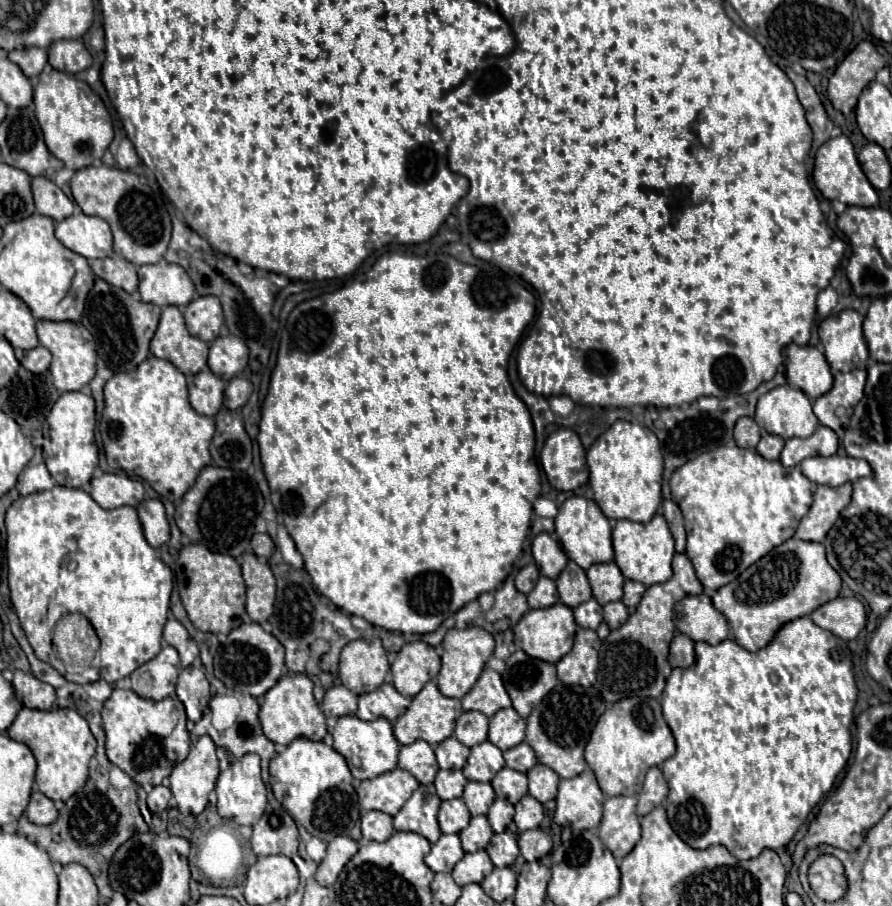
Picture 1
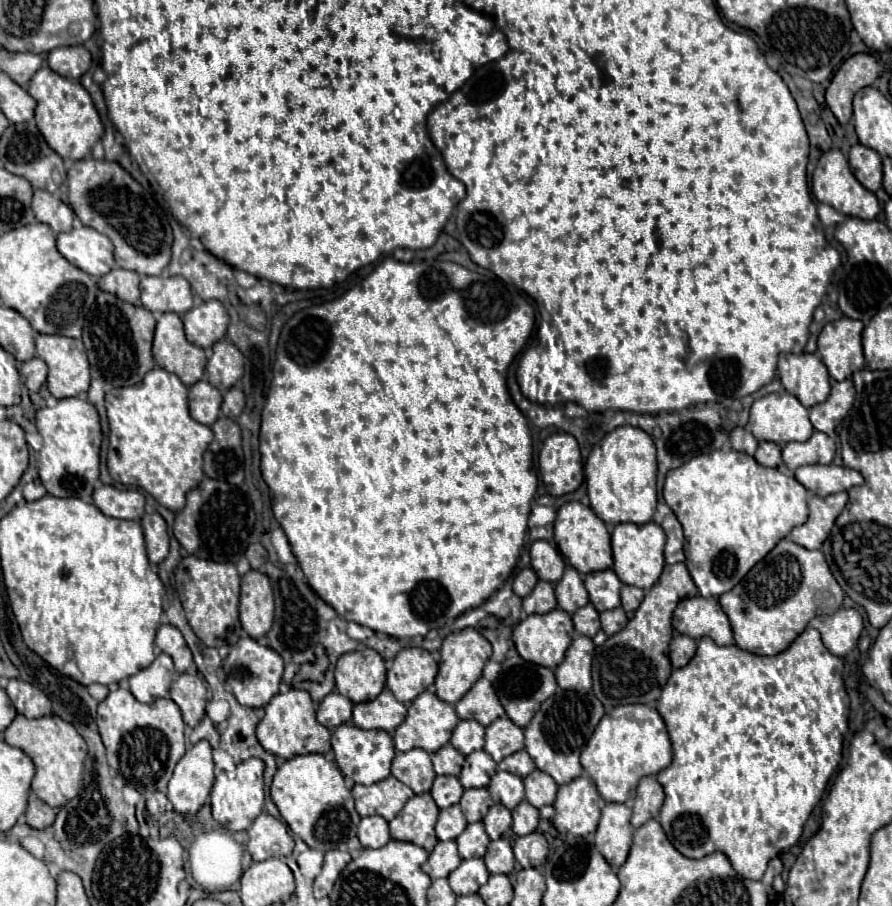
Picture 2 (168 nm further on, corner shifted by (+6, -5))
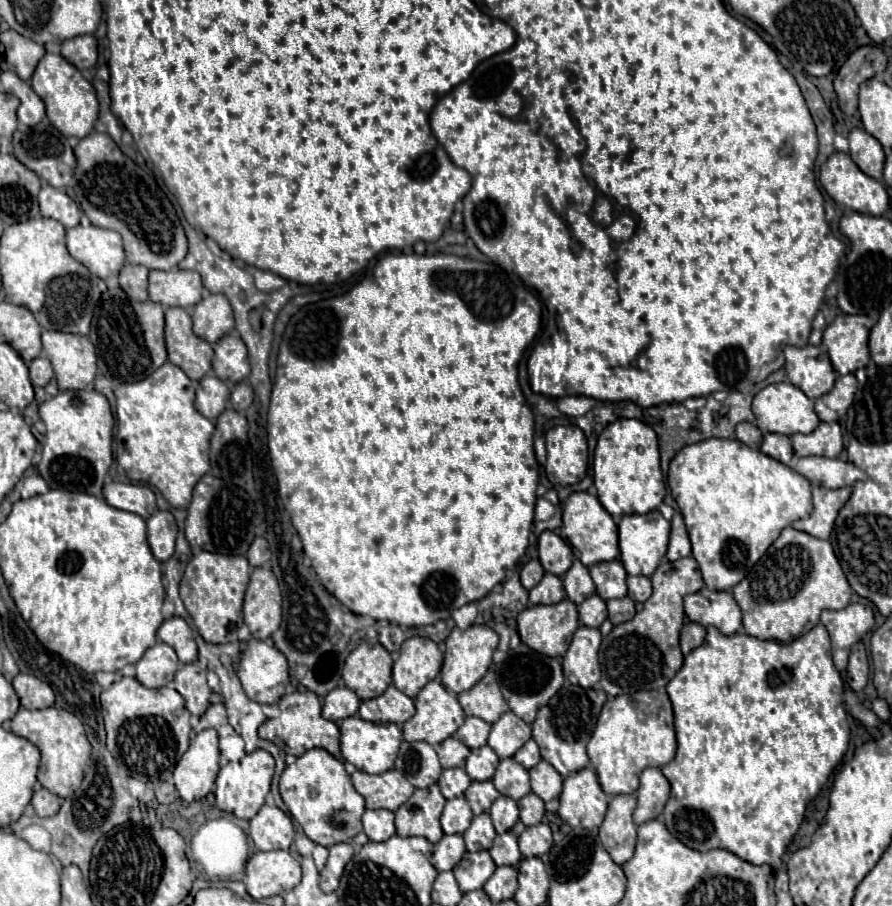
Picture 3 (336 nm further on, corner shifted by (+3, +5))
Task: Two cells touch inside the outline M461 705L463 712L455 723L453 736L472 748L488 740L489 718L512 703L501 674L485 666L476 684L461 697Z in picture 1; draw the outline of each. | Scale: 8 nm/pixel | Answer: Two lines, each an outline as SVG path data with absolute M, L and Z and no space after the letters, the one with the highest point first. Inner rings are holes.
M485 666L476 684L461 697L461 705L463 712L476 710L492 718L499 709L511 707L512 703L504 688L501 674Z
M480 711L462 712L455 723L453 736L468 748L488 740L489 718Z

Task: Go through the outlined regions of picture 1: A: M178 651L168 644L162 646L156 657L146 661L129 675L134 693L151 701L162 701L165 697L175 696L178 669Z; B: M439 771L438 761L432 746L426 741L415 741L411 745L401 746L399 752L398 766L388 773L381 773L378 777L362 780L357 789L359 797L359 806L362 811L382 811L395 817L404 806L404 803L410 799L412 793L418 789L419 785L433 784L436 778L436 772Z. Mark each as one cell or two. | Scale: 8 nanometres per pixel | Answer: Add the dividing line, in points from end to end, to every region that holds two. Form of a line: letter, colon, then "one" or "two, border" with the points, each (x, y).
A: one
B: two, border (397, 766), (407, 770), (420, 784)

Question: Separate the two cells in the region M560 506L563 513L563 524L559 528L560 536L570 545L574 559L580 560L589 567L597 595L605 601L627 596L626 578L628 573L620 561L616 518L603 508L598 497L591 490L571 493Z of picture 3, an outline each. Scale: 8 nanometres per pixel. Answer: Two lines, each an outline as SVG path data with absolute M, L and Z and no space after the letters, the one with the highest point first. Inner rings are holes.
M591 490L571 493L560 506L563 524L559 528L559 533L570 545L574 559L580 560L588 567L599 562L620 559L617 520L603 508L598 497Z
M620 559L599 562L589 567L596 593L602 600L624 598L628 593L626 578L628 573Z

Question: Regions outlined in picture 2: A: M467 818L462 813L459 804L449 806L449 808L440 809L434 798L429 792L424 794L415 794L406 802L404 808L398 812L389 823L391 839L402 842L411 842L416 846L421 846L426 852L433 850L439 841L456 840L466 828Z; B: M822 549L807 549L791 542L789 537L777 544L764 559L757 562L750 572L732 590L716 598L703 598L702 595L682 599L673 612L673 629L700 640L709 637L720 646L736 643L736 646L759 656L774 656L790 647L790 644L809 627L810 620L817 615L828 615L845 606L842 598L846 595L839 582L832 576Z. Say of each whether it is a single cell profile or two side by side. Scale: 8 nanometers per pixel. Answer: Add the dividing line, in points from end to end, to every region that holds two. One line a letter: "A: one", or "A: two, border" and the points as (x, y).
A: two, border (440, 809), (434, 825), (438, 841)
B: two, border (718, 599), (717, 602), (729, 621), (734, 642)

